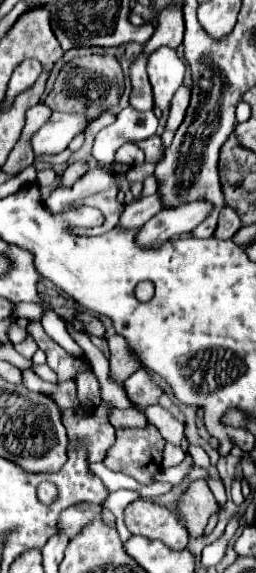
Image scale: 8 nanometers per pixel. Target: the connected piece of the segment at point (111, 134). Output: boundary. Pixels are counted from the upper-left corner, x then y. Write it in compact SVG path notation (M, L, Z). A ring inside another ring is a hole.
M124 108L116 122L106 126L98 132L94 146L92 146L92 158L100 164L110 164L114 160L116 148L120 148L126 142L138 142L148 136L152 136L158 128L158 118L154 112L138 112L134 108Z

